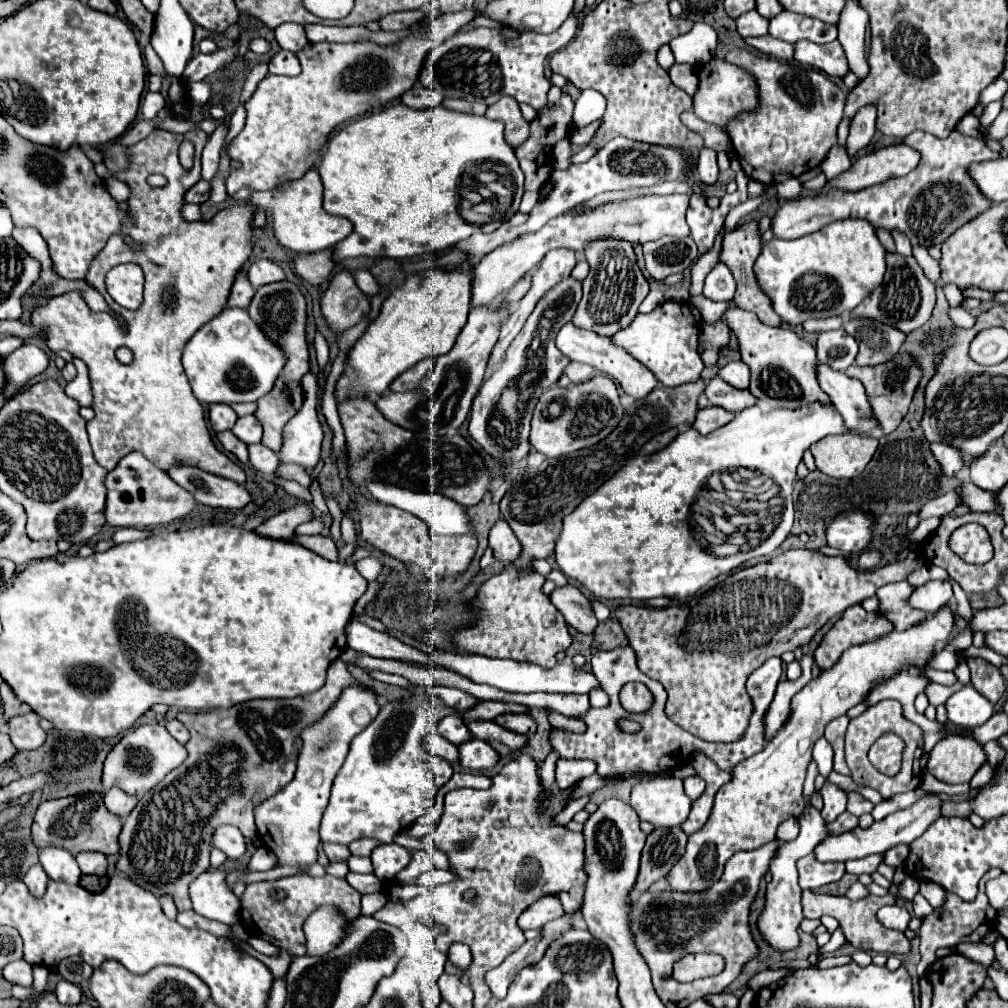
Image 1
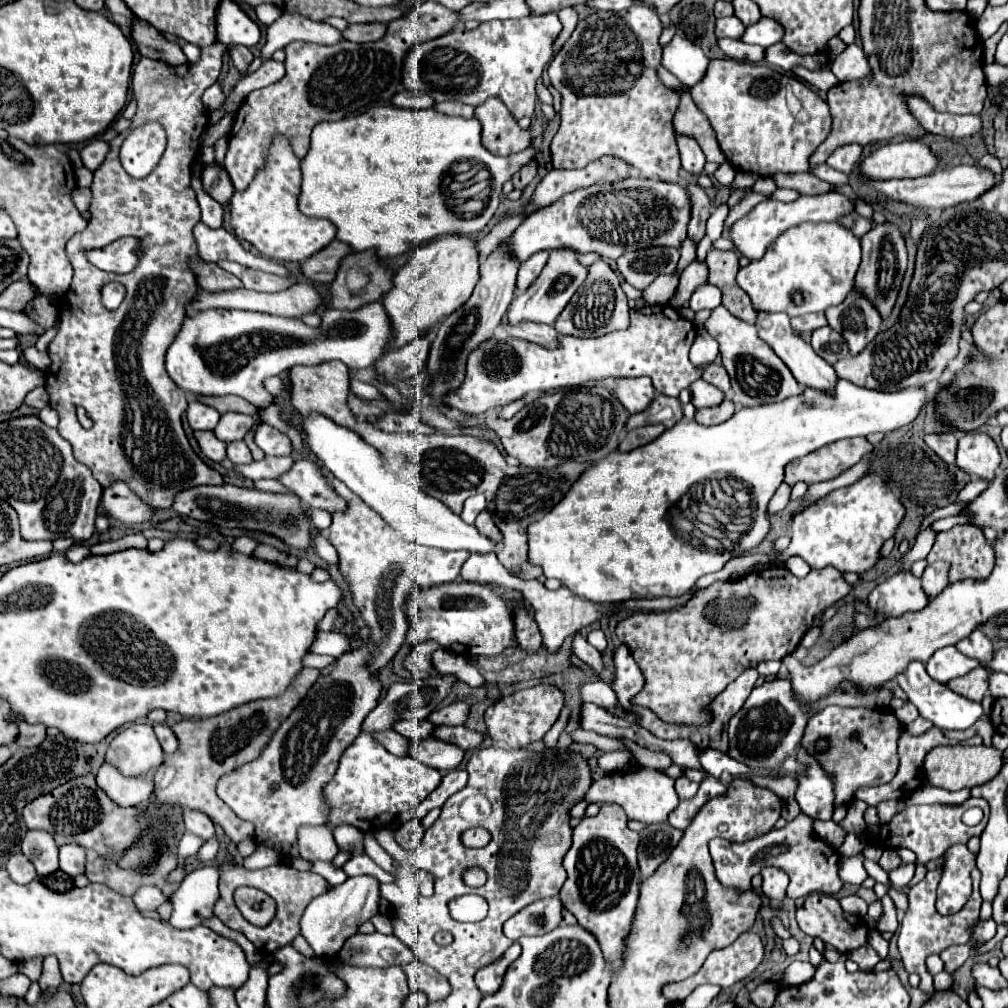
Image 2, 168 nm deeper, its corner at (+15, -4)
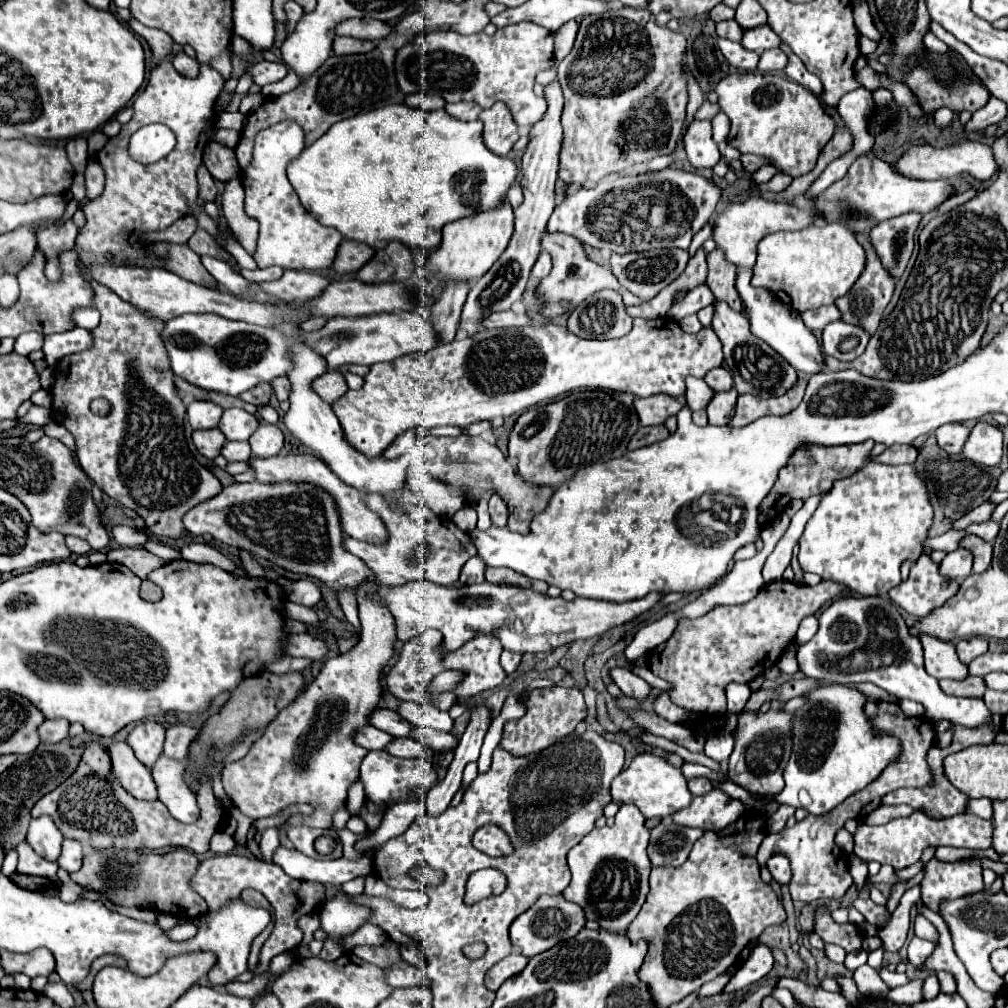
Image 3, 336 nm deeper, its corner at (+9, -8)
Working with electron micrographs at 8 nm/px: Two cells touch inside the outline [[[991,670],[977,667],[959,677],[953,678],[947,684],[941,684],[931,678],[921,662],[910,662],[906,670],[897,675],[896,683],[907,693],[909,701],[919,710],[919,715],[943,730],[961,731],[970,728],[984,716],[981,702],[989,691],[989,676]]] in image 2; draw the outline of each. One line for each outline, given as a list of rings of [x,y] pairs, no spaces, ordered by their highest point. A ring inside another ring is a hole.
[[[910,662],[909,666],[906,666],[906,670],[897,675],[896,683],[907,693],[909,701],[919,710],[919,715],[932,722],[939,729],[966,730],[985,714],[980,702],[968,700],[953,692],[946,684],[941,684],[941,682],[931,678],[921,662]]]
[[[983,666],[973,668],[970,672],[949,680],[946,686],[968,700],[981,703],[985,695],[989,694],[990,673],[991,670]]]

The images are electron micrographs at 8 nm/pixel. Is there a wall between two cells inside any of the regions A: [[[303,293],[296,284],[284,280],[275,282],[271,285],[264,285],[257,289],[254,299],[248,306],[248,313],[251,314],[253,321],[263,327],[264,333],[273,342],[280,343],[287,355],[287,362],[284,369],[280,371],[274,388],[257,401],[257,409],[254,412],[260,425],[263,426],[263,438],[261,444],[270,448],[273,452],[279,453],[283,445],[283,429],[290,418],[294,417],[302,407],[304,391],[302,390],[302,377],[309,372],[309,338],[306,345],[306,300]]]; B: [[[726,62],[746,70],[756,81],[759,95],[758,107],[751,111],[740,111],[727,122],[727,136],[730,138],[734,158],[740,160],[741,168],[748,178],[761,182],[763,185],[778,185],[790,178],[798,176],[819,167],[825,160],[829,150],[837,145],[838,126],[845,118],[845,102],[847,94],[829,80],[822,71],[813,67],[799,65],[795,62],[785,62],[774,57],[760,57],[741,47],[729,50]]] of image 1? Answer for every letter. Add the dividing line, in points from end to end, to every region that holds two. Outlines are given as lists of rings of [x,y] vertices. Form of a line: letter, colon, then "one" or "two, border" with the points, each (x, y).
A: one
B: one

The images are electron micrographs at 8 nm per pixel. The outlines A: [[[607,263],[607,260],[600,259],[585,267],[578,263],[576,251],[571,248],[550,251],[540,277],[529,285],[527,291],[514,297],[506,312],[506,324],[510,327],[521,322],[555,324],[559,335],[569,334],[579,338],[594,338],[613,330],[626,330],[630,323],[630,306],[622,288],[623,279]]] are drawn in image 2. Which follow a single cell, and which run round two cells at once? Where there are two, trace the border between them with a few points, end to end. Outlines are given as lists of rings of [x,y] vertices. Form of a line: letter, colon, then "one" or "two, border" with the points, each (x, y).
A: two, border (588, 267), (587, 275), (560, 312), (554, 321), (555, 323)

